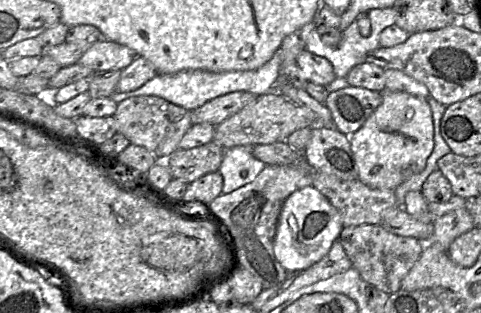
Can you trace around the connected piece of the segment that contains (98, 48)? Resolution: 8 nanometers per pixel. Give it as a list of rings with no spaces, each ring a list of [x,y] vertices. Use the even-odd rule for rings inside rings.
[[[99,39],[90,44],[78,63],[93,71],[122,70],[136,57],[137,53],[125,45]]]

